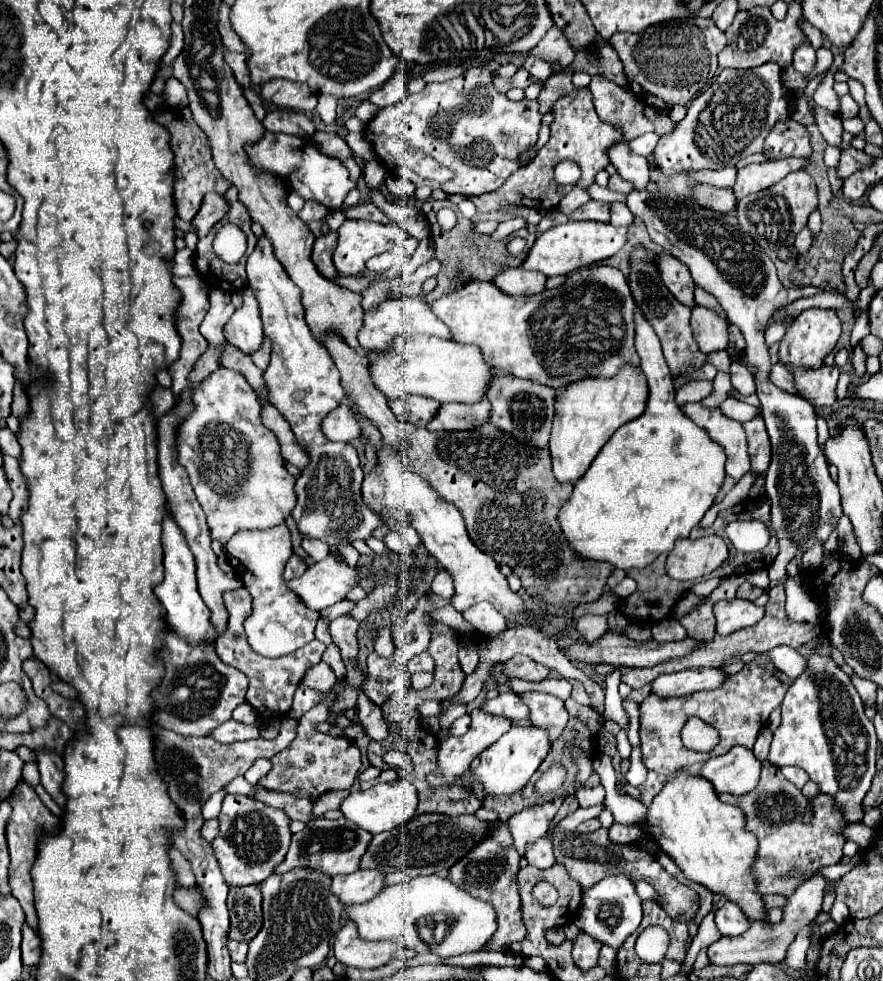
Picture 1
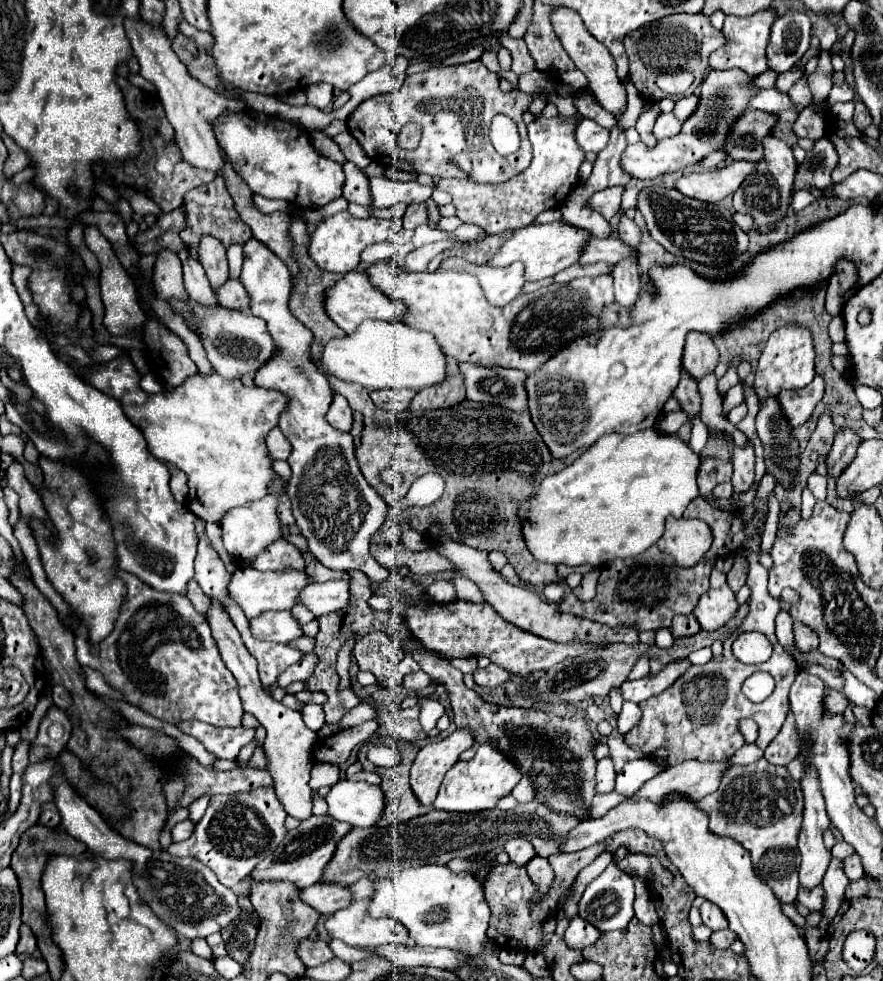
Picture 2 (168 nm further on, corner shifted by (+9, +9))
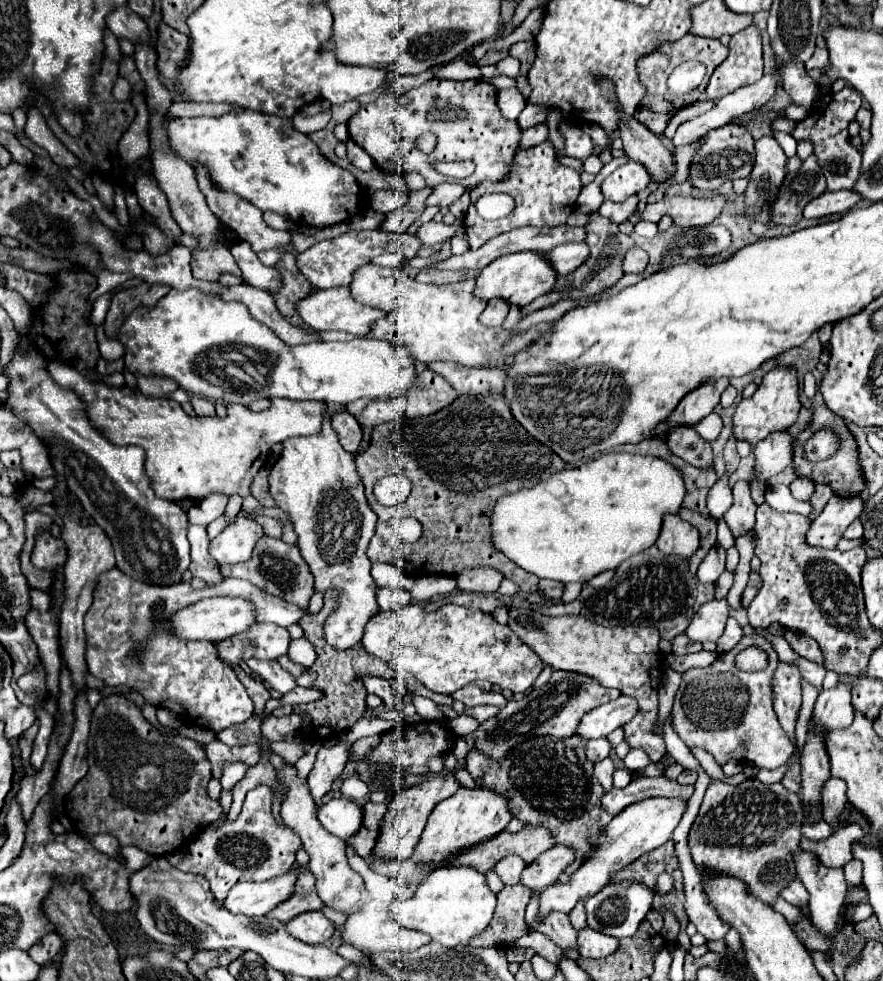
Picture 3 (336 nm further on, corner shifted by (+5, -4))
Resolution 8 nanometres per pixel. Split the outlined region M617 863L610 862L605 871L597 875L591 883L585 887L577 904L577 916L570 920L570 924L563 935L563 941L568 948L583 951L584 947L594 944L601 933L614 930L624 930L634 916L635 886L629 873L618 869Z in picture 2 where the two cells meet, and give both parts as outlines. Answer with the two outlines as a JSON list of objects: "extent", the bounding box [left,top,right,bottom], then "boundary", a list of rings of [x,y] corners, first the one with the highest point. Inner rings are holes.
[{"extent":[577,862,635,933],"boundary":[[[610,862],[605,871],[597,875],[591,883],[585,887],[577,904],[577,916],[588,921],[601,933],[614,930],[624,930],[634,916],[635,886],[629,873],[618,869],[617,863]]]},{"extent":[563,916,601,952],"boundary":[[[574,916],[563,935],[563,941],[568,948],[582,952],[584,947],[594,944],[600,935],[601,932],[588,921]]]}]

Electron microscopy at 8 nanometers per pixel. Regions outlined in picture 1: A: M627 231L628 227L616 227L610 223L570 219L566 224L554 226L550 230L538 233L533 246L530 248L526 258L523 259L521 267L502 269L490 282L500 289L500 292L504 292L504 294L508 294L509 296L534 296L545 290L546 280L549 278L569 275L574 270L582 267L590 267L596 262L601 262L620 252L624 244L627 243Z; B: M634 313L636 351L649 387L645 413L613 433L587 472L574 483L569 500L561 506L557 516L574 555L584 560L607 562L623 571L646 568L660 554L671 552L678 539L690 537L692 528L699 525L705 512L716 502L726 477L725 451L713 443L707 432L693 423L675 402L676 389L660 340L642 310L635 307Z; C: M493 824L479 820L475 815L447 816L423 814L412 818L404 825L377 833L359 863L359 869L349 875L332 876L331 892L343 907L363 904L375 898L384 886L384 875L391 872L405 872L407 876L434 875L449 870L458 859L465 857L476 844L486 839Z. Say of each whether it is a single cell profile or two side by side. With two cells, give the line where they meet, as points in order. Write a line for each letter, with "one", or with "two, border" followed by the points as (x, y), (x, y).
A: two, border (521, 267), (540, 271), (548, 278)
B: one
C: two, border (359, 869), (378, 869), (384, 874)

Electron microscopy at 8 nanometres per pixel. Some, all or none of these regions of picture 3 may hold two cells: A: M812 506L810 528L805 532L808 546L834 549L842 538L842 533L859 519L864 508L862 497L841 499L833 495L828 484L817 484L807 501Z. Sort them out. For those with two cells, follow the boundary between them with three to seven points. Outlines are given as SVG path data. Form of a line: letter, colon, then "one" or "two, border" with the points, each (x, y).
A: two, border (833, 495), (822, 508), (812, 521)

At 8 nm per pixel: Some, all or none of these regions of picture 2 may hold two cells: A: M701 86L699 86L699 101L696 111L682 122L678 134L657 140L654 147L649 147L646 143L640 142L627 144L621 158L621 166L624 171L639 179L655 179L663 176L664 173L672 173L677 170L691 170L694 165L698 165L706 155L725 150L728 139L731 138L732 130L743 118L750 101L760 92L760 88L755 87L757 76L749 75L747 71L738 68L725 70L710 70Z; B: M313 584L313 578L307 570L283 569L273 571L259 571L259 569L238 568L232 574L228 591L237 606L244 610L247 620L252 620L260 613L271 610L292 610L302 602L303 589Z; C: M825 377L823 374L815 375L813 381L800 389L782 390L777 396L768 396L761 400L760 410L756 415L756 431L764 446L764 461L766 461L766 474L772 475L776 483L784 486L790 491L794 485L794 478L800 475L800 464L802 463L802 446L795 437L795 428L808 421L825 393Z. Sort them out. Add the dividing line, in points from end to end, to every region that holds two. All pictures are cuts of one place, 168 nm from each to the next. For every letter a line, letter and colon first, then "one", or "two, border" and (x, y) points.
A: one
B: one
C: two, border (777, 395), (783, 412), (794, 428)

